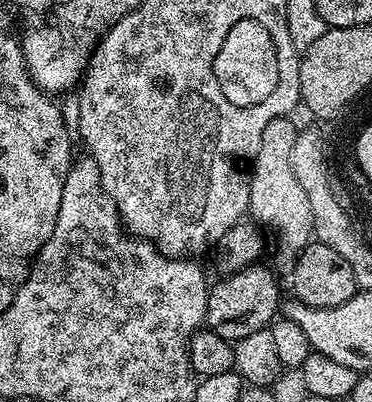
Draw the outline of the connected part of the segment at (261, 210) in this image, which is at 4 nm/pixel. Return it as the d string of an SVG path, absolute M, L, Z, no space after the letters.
M285 117L270 121L270 125L266 125L256 158L250 164L252 180L248 202L251 218L261 228L273 227L277 231L276 243L280 246L280 252L277 253L276 259L287 265L296 261L313 238L310 197L306 197L302 185L298 185L291 165L291 154L294 153L294 141L298 134L298 127L295 127L292 121L291 118Z

